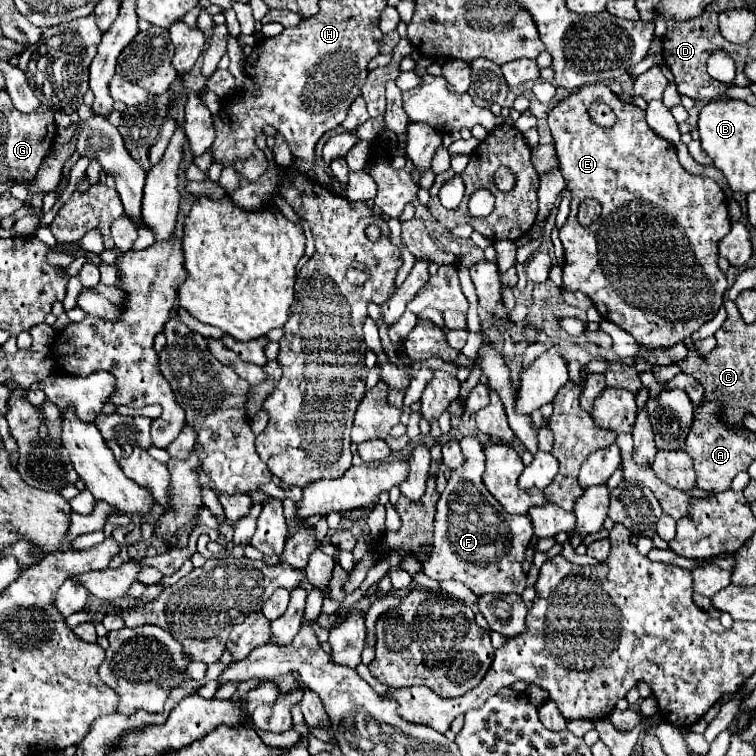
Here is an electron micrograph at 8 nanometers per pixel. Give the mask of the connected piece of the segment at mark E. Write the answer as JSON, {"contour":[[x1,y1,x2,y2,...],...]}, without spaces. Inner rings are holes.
{"contour":[[583,86,563,98,549,112,549,128,559,168,571,192,571,212,559,232,565,248,563,290,587,294,605,320,615,322,639,344,659,348,683,342,717,314,727,290,725,274,717,266,717,242,731,230,723,190,711,178,689,174,679,164,675,146,649,128,645,112,615,96,609,86],[595,100,605,102,613,110,617,118,613,126,605,128,593,122,589,106],[585,198,595,198,603,206,601,216,587,228,577,222,577,208]]}

